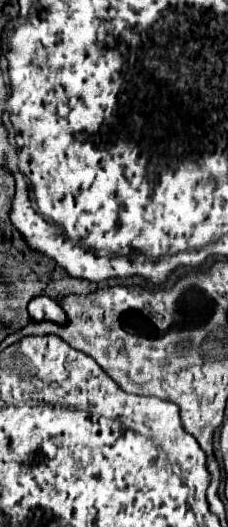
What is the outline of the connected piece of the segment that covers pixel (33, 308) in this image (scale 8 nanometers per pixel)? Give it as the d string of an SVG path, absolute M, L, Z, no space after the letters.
M35 297L29 303L29 315L33 317L33 321L53 321L59 325L65 325L67 321L65 311L59 307L59 303L49 297Z

